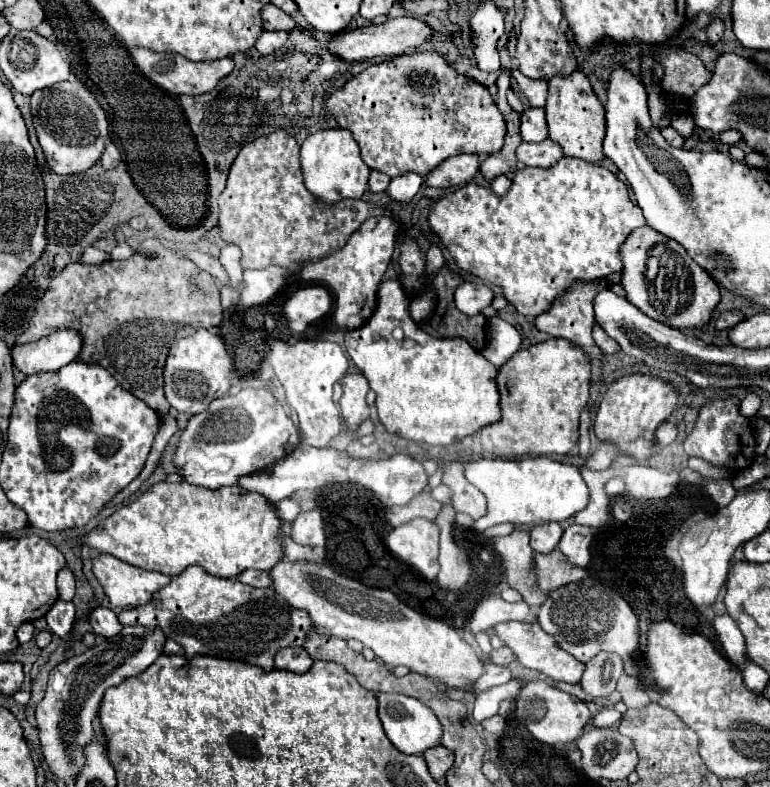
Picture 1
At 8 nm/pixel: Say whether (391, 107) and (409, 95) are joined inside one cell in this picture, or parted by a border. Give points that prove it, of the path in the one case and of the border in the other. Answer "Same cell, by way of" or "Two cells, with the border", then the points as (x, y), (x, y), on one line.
Same cell, by way of (396, 103)

